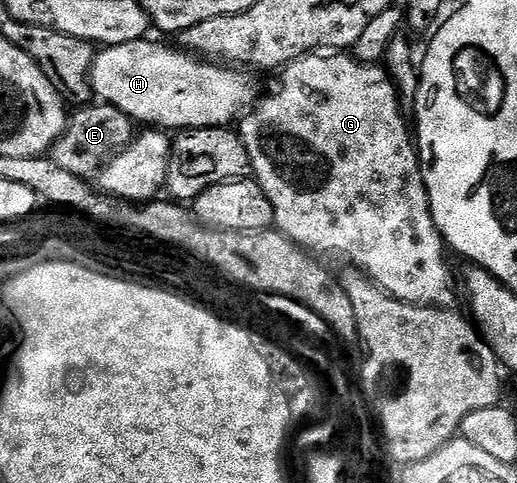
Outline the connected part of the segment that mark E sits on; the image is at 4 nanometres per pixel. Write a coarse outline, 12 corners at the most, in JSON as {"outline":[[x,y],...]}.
{"outline":[[103,101],[71,112],[50,158],[95,176],[134,138],[134,120]]}

